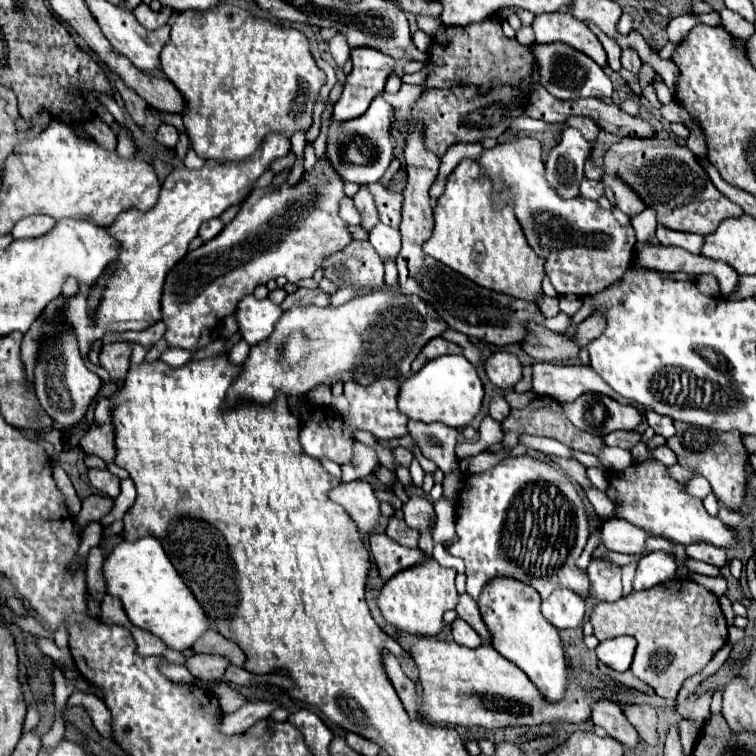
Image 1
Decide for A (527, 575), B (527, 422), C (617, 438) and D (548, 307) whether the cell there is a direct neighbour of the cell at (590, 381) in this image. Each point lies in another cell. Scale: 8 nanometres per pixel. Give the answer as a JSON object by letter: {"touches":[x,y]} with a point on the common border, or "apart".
{"A":"apart","B":{"touches":[550,397]},"C":"apart","D":"apart"}

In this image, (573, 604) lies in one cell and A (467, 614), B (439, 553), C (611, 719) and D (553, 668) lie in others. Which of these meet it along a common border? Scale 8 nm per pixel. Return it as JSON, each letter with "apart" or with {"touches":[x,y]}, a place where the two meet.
{"A":"apart","B":"apart","C":"apart","D":{"touches":[546,618]}}

